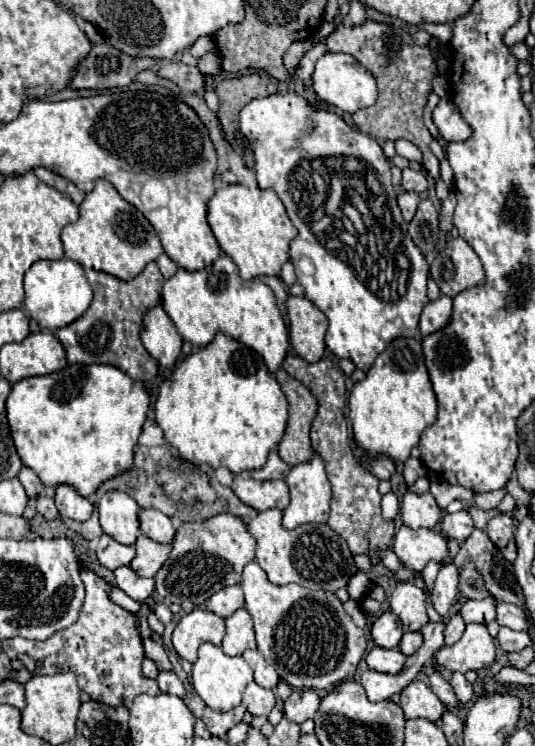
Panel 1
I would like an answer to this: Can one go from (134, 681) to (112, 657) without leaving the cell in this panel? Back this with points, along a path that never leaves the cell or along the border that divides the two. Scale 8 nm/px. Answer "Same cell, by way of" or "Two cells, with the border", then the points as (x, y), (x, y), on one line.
Same cell, by way of (122, 669)

